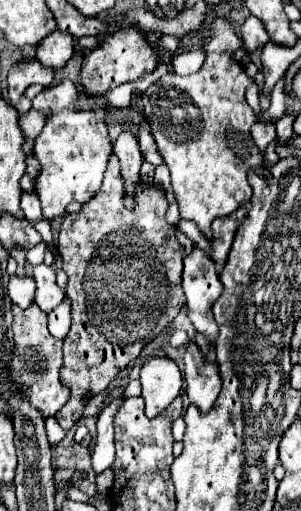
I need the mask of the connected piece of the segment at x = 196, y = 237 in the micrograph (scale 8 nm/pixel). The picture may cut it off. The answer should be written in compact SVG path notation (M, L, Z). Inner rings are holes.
M179 220L179 230L181 230L195 246L199 246L203 252L207 252L207 254L211 256L211 244L209 244L209 240L201 234L201 230L197 228L197 224L193 224L193 222L189 222L189 220Z

